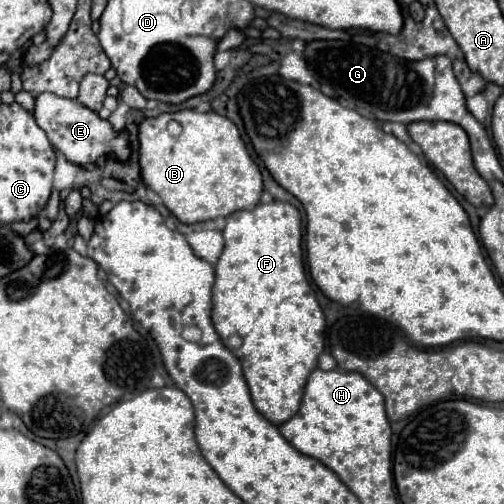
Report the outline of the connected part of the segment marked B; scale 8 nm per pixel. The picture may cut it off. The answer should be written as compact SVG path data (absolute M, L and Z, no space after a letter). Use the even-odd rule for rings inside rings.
M183 109L177 113L161 113L159 117L145 119L139 125L139 163L141 177L149 189L159 193L165 207L183 223L199 223L217 217L227 217L241 209L251 209L259 203L263 191L263 175L257 163L251 159L237 125L215 111L199 113L195 109ZM177 121L181 133L173 135L169 125Z

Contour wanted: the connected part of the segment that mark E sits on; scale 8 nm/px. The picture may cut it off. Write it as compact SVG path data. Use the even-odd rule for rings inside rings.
M43 93L35 99L35 111L33 111L37 125L47 133L51 145L59 149L71 163L79 167L87 167L97 163L103 157L113 157L121 163L129 161L131 157L131 141L129 133L117 131L107 119L101 119L95 111L83 107L75 99L63 99L51 93Z

